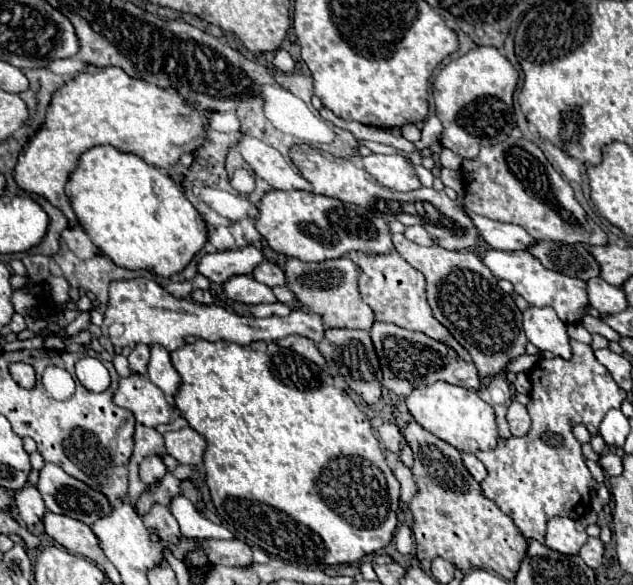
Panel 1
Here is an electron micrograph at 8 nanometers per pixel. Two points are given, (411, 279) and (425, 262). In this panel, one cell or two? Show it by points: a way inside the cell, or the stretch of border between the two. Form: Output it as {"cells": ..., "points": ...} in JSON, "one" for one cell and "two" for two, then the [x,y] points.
{"cells":"two","points":[[395,250],[399,252],[399,255],[407,263],[413,265],[415,269],[421,271],[425,276],[427,299],[433,313]]}

